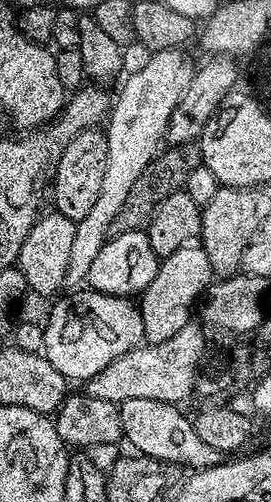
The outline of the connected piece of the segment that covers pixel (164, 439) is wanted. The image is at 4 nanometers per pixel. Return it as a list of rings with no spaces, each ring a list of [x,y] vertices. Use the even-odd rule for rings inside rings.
[[[124,400],[118,407],[123,439],[131,442],[137,453],[155,458],[167,464],[194,466],[195,471],[208,466],[217,466],[224,455],[216,448],[208,448],[200,436],[196,436],[193,421],[181,414],[179,407],[172,402],[160,400]]]

